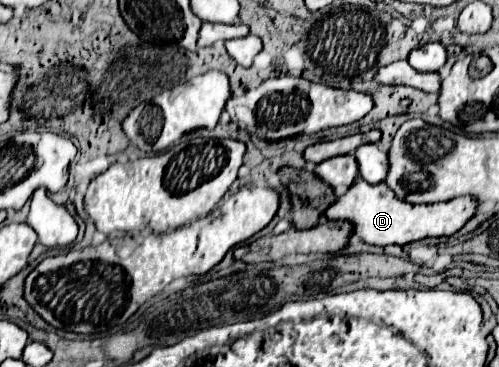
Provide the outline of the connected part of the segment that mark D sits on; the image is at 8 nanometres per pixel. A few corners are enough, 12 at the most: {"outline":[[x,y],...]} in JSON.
{"outline":[[355,180],[325,210],[365,244],[451,236],[475,214],[469,196],[397,200]]}

